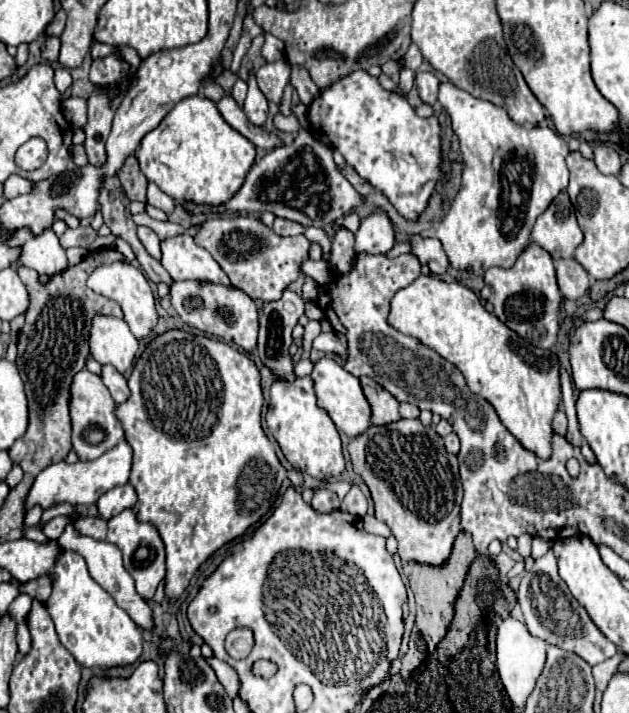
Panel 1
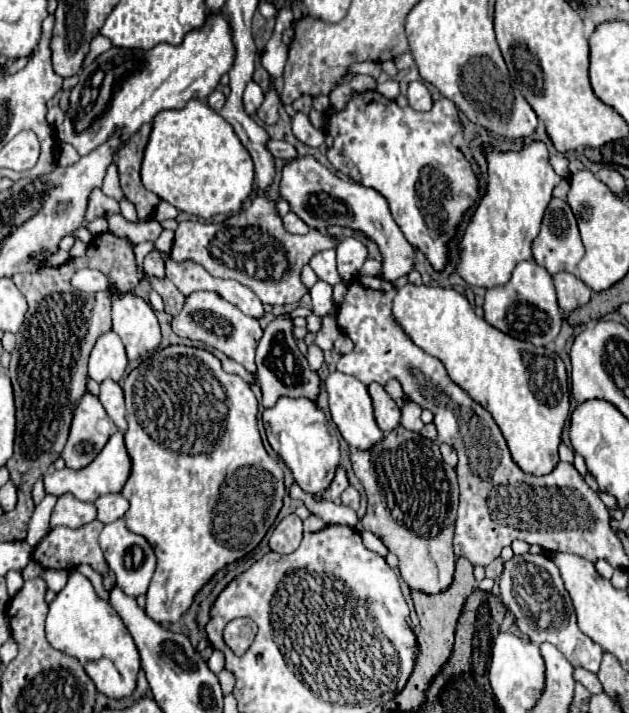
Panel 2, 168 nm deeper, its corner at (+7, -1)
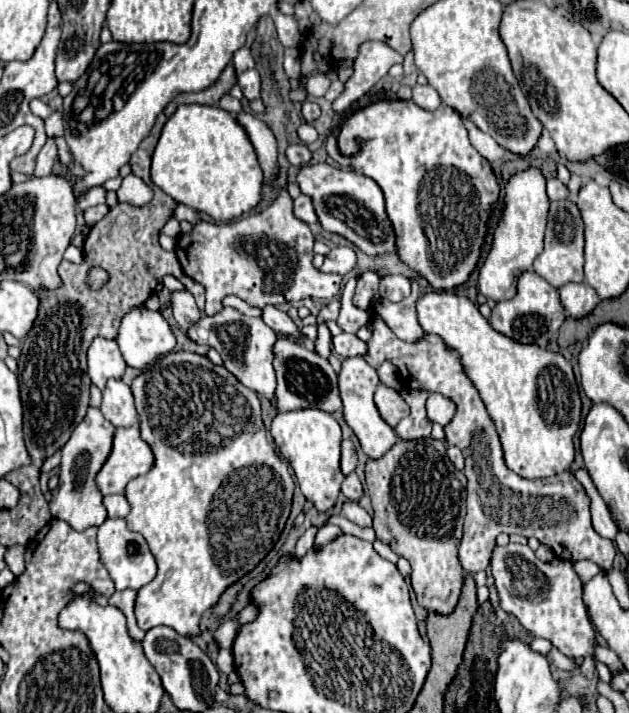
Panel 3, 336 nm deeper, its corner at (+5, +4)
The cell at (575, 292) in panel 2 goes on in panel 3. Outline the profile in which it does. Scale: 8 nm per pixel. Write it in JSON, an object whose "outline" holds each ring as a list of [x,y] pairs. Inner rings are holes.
{"outline":[[[569,282],[559,290],[559,294],[561,294],[561,304],[569,318],[585,318],[601,302],[595,290],[585,282],[581,284]]]}

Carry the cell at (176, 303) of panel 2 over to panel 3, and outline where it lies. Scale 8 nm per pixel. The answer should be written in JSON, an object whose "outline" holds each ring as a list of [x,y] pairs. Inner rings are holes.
{"outline":[[[173,292],[171,306],[173,306],[173,316],[183,332],[187,332],[203,316],[195,304],[195,298],[191,296],[191,292]]]}

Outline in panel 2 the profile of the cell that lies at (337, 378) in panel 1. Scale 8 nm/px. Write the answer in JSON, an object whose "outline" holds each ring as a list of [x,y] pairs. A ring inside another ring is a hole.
{"outline":[[[333,371],[325,379],[325,391],[329,397],[329,411],[333,417],[333,423],[341,431],[343,439],[353,447],[353,449],[371,449],[377,441],[381,441],[383,431],[377,427],[375,417],[373,417],[373,407],[371,407],[371,397],[367,393],[367,385],[363,385],[359,379]]]}

